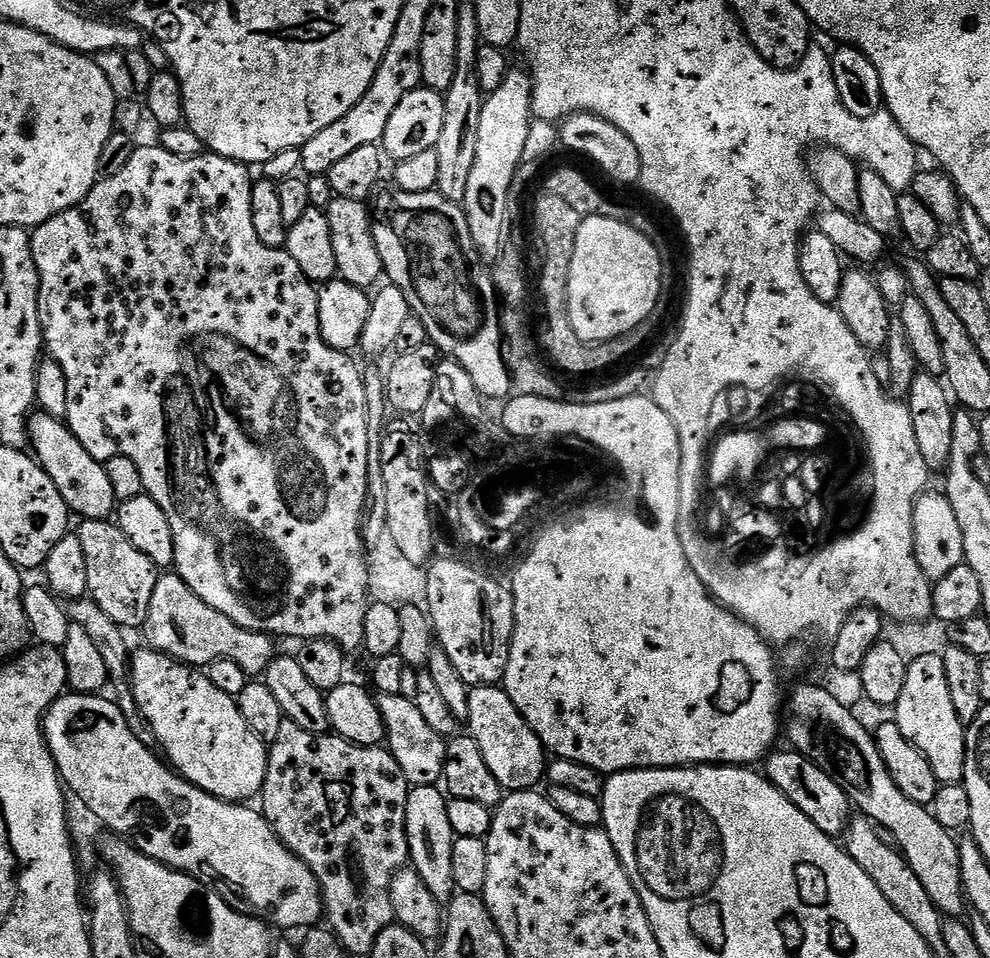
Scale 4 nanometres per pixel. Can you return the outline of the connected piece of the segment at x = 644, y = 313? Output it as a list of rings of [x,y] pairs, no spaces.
[[[585,216],[581,219],[568,275],[568,317],[578,339],[585,344],[604,344],[619,336],[627,336],[635,328],[649,323],[647,320],[651,318],[660,300],[660,291],[664,288],[664,264],[656,247],[657,241],[646,238],[624,220],[605,216]]]

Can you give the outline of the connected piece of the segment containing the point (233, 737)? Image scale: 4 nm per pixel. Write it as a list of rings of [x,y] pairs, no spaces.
[[[143,651],[137,656],[135,653],[130,660],[133,696],[141,714],[153,730],[155,743],[164,747],[163,755],[167,763],[184,779],[206,790],[211,796],[217,796],[219,800],[248,802],[251,801],[251,796],[259,797],[266,778],[269,745],[262,743],[258,734],[254,734],[254,730],[246,726],[246,718],[242,718],[234,697],[222,694],[222,690],[216,689],[210,683],[210,678],[204,676],[203,671],[178,660],[171,660],[161,652]]]

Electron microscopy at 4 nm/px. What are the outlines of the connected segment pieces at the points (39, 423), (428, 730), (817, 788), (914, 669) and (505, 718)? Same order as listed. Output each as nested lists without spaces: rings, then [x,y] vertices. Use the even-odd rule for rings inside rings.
[[[37,411],[28,422],[28,438],[35,459],[50,474],[54,486],[58,486],[58,494],[62,494],[69,513],[77,512],[80,520],[107,520],[115,513],[118,501],[103,463],[86,454],[86,446],[74,438],[61,417]]]
[[[407,695],[380,696],[378,703],[382,722],[384,723],[384,734],[386,747],[391,752],[394,762],[402,766],[402,774],[406,774],[409,785],[412,786],[436,786],[443,781],[444,763],[446,762],[446,750],[448,740],[433,730],[425,720],[422,713],[418,711],[415,699]]]
[[[790,748],[770,752],[765,757],[765,766],[764,775],[767,779],[780,793],[785,794],[794,806],[802,810],[810,822],[817,826],[818,830],[832,839],[841,837],[847,831],[847,825],[852,814],[848,795],[824,770],[814,766],[808,758]]]
[[[926,654],[907,663],[906,682],[902,685],[902,695],[894,709],[894,722],[902,734],[930,762],[934,778],[943,785],[959,785],[966,770],[966,726],[954,711],[950,699],[950,689],[946,683],[946,666],[942,666],[942,655]]]
[[[476,686],[469,691],[470,714],[466,721],[467,731],[478,742],[478,750],[482,750],[482,758],[486,758],[486,766],[490,766],[490,774],[498,778],[498,782],[508,792],[526,792],[537,787],[539,780],[546,776],[546,749],[536,737],[536,731],[524,721],[518,706],[509,698],[508,693],[500,686]]]

